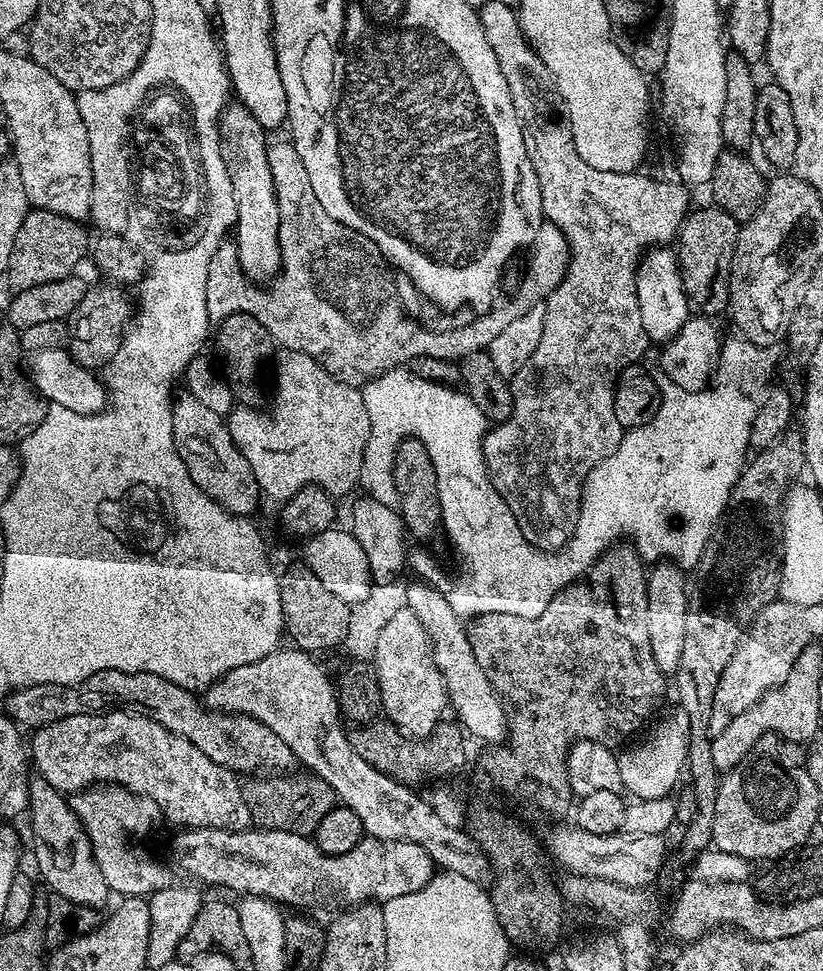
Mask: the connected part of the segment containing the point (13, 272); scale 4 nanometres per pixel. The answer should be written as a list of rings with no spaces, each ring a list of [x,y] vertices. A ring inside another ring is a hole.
[[[32,208],[25,216],[21,229],[18,230],[17,240],[14,242],[13,253],[10,254],[6,278],[13,284],[16,292],[30,290],[30,286],[42,286],[45,282],[58,282],[58,278],[66,278],[77,271],[83,256],[90,252],[90,238],[84,229],[85,225],[79,220],[71,220],[62,214],[54,214],[50,210]]]

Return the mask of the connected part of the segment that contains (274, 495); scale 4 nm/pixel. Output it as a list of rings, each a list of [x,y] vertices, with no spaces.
[[[281,351],[275,357],[276,397],[272,400],[272,412],[259,412],[256,406],[236,406],[226,419],[234,446],[250,462],[250,470],[258,482],[261,493],[277,502],[289,500],[298,490],[317,484],[341,498],[360,482],[362,458],[366,454],[366,442],[370,438],[370,414],[366,414],[366,402],[359,387],[342,382],[323,368],[310,354]]]

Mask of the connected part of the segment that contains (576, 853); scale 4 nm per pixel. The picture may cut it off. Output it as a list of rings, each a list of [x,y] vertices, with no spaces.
[[[575,823],[560,824],[546,839],[547,851],[564,867],[565,873],[574,876],[589,876],[618,886],[637,890],[647,889],[647,884],[656,880],[656,875],[665,867],[664,836],[629,836],[623,831],[612,834],[590,834],[590,830],[577,828]]]

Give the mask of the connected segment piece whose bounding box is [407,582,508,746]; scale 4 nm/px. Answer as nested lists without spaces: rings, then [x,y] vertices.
[[[414,582],[408,584],[408,605],[414,610],[414,614],[418,614],[418,620],[422,622],[426,630],[430,642],[432,643],[432,657],[438,666],[438,670],[442,674],[442,678],[446,682],[446,690],[448,691],[448,703],[451,711],[456,711],[455,719],[462,725],[465,733],[469,737],[477,736],[480,740],[486,740],[490,746],[496,746],[507,737],[508,719],[504,713],[502,702],[498,698],[498,694],[494,690],[494,686],[490,686],[490,678],[486,678],[486,674],[482,671],[482,666],[478,666],[478,658],[474,658],[474,650],[470,646],[470,638],[468,637],[468,629],[462,623],[461,617],[454,614],[454,610],[450,610],[448,597],[443,591],[440,592],[430,585],[424,584],[428,582]]]

